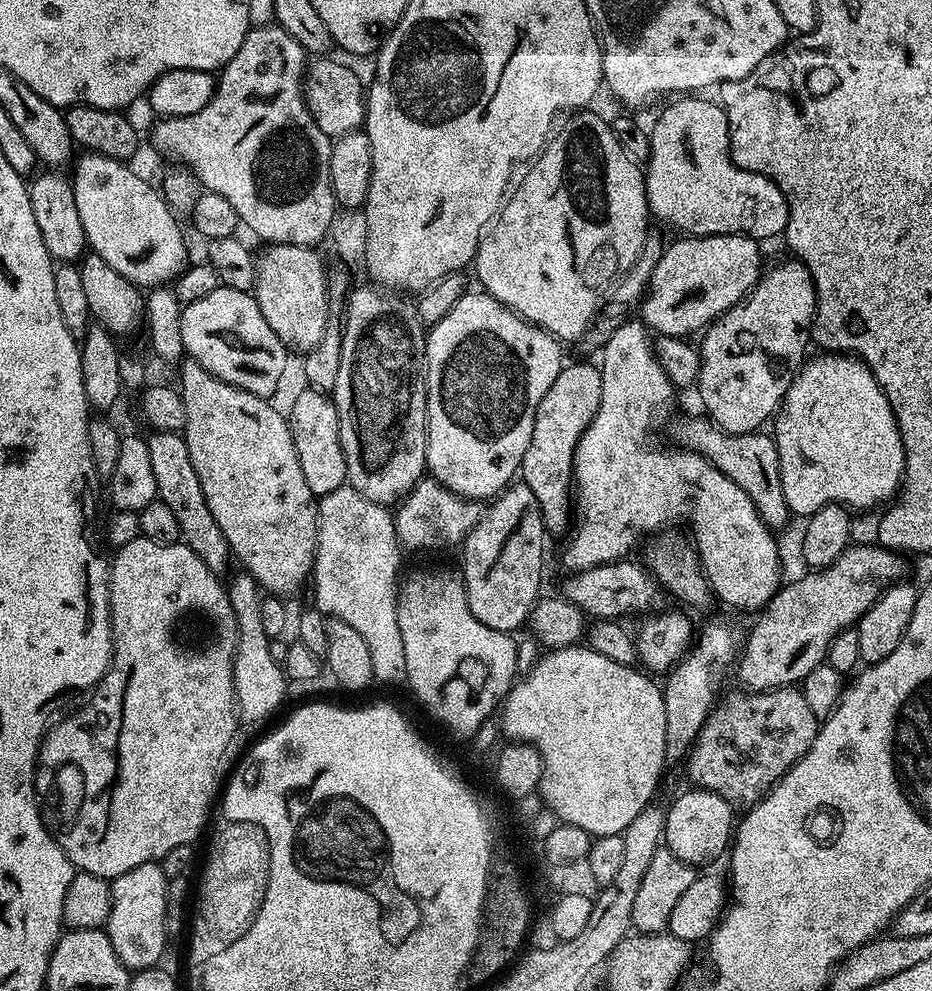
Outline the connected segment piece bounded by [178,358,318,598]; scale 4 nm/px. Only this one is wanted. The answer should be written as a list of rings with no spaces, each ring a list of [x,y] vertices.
[[[191,358],[183,361],[184,369],[180,372],[178,391],[186,406],[186,422],[182,435],[186,446],[190,450],[190,462],[194,462],[194,470],[198,473],[198,482],[202,482],[202,494],[206,494],[206,506],[210,506],[210,514],[214,514],[214,522],[218,522],[218,530],[228,543],[228,551],[233,557],[240,559],[239,567],[248,575],[255,578],[257,584],[265,593],[275,594],[281,598],[288,598],[291,592],[299,590],[303,584],[309,583],[312,566],[316,562],[316,521],[318,519],[318,500],[312,495],[310,486],[306,486],[306,477],[302,474],[302,466],[298,466],[298,450],[294,450],[294,438],[288,429],[288,422],[283,411],[272,405],[271,399],[255,396],[238,386],[230,386],[222,382],[210,370],[206,370],[197,360]]]

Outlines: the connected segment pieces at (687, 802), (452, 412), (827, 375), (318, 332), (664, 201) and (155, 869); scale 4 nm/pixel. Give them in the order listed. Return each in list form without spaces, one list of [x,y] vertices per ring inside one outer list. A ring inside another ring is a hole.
[[[689,787],[689,792],[684,792],[672,805],[667,805],[666,811],[668,817],[664,823],[663,843],[678,858],[682,858],[682,862],[693,866],[701,866],[700,864],[712,864],[716,859],[723,857],[729,851],[730,841],[734,835],[734,809],[731,804],[726,802],[726,798],[722,798],[718,794],[714,794],[705,788]]]
[[[483,290],[465,292],[437,324],[427,329],[424,346],[424,380],[428,384],[426,468],[431,479],[454,494],[477,502],[499,496],[517,479],[526,446],[530,446],[530,434],[534,434],[538,402],[546,398],[546,390],[554,386],[554,378],[558,378],[562,367],[560,348],[561,341],[555,336],[523,320]]]
[[[852,354],[816,355],[820,356],[809,359],[792,379],[774,416],[774,439],[786,506],[793,516],[813,516],[827,504],[842,504],[849,510],[879,509],[897,495],[904,478],[904,447],[894,410],[863,360]]]
[[[268,244],[265,252],[259,253],[256,260],[256,283],[254,295],[258,302],[258,310],[262,310],[262,318],[270,325],[270,330],[278,334],[289,353],[306,353],[318,342],[322,342],[322,334],[330,323],[328,308],[328,278],[329,273],[324,272],[324,260],[316,253],[315,247],[307,244]]]
[[[682,96],[678,100],[666,107],[658,120],[655,122],[653,128],[649,131],[650,140],[650,154],[648,155],[648,162],[645,164],[645,190],[647,192],[647,202],[649,213],[656,219],[656,217],[680,230],[683,235],[691,236],[727,236],[727,235],[741,235],[749,236],[752,239],[762,242],[764,238],[772,238],[777,235],[779,237],[785,227],[788,226],[789,206],[788,200],[778,190],[778,186],[773,180],[760,175],[757,172],[744,171],[732,163],[732,158],[729,154],[729,122],[727,109],[717,101],[710,101],[702,98],[703,96]]]
[[[156,862],[134,866],[134,870],[111,881],[112,905],[106,931],[110,946],[114,946],[114,954],[118,954],[129,970],[155,968],[164,959],[168,882],[166,874]]]

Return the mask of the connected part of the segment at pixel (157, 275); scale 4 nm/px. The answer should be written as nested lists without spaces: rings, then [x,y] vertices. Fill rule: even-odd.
[[[85,151],[80,155],[75,157],[71,165],[73,168],[72,172],[70,171],[70,179],[74,202],[78,205],[78,215],[82,218],[82,230],[88,239],[88,248],[100,255],[122,278],[128,279],[141,290],[151,290],[175,281],[184,272],[190,259],[184,246],[184,232],[176,221],[177,213],[168,205],[161,189],[153,181],[139,179],[123,160],[103,156],[100,152]]]

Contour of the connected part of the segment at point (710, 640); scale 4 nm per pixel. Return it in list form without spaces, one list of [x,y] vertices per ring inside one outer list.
[[[708,624],[699,629],[694,643],[688,651],[672,665],[663,677],[662,691],[666,706],[666,754],[665,765],[672,766],[687,757],[701,725],[712,710],[720,688],[720,679],[728,668],[728,663],[738,656],[738,640],[728,624]]]

